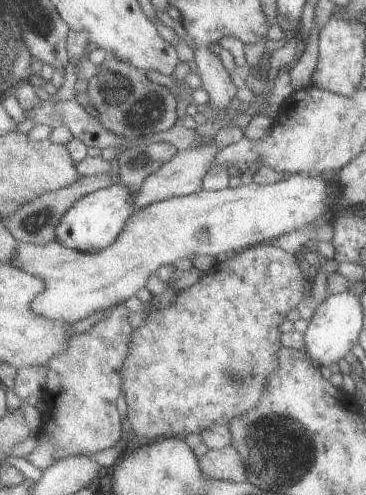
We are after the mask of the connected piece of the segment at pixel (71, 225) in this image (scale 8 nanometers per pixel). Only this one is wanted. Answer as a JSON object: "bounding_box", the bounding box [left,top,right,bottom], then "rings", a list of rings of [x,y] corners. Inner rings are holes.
{"bounding_box":[57,184,139,253],"rings":[[[120,184],[113,187],[105,187],[94,193],[83,197],[74,207],[67,213],[63,223],[59,223],[59,235],[57,240],[65,247],[77,249],[77,251],[87,251],[94,253],[95,251],[104,251],[115,244],[119,240],[126,225],[130,223],[131,217],[138,212],[135,197],[139,195],[139,191],[133,187]]]}

